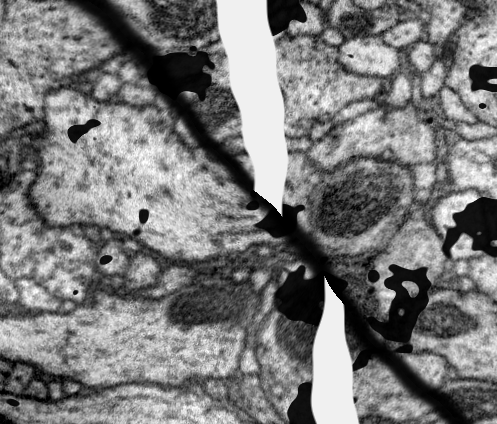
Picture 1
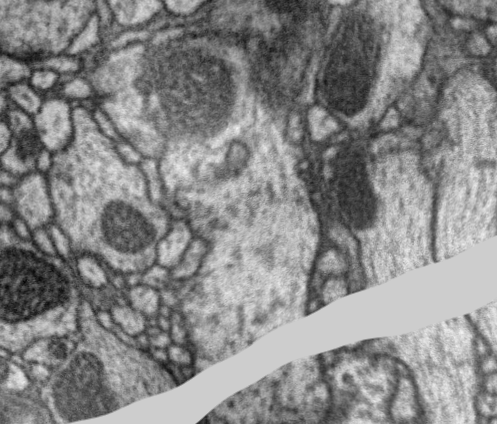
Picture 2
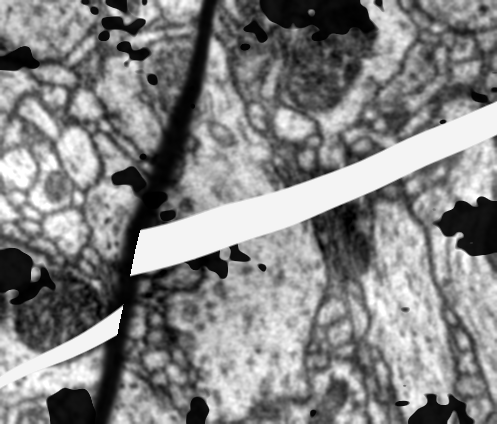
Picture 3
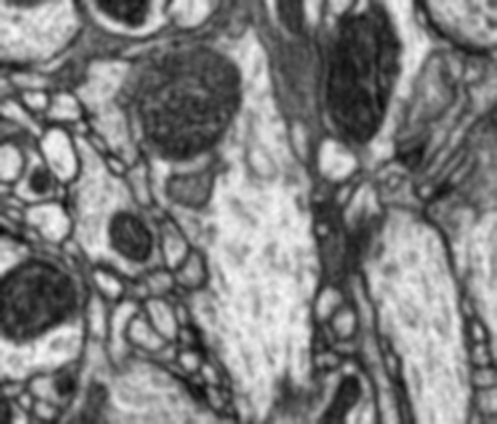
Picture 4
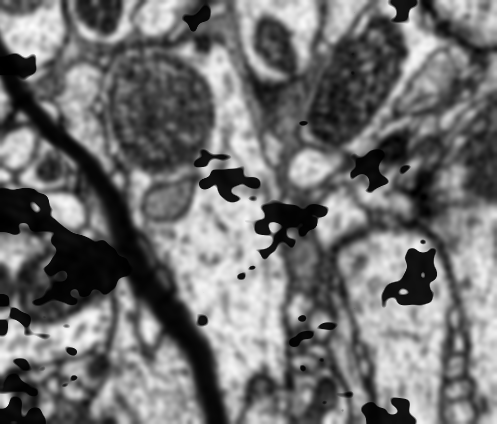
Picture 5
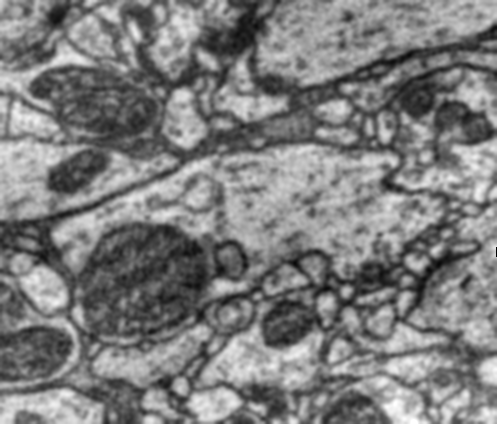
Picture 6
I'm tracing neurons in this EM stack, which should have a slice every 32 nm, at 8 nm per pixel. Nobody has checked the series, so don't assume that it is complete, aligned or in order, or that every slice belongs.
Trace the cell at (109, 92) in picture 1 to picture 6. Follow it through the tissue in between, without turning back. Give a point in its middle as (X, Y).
(417, 262)

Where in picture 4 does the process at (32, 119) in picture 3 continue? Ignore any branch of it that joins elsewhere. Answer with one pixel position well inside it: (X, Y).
(12, 110)

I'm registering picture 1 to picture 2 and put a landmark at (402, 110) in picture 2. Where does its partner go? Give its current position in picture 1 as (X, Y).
(253, 379)

